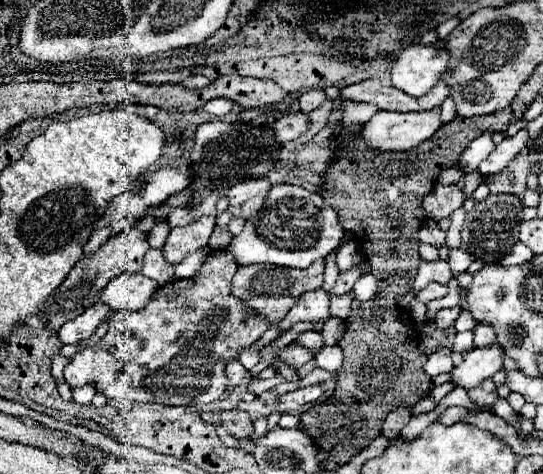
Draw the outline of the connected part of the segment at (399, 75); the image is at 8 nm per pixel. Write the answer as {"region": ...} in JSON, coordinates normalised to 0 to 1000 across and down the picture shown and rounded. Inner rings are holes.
{"region":[[[808,89],[772,93],[742,101],[720,148],[720,177],[753,203],[779,203],[801,181],[812,156],[823,148],[831,114],[812,105]]]}

